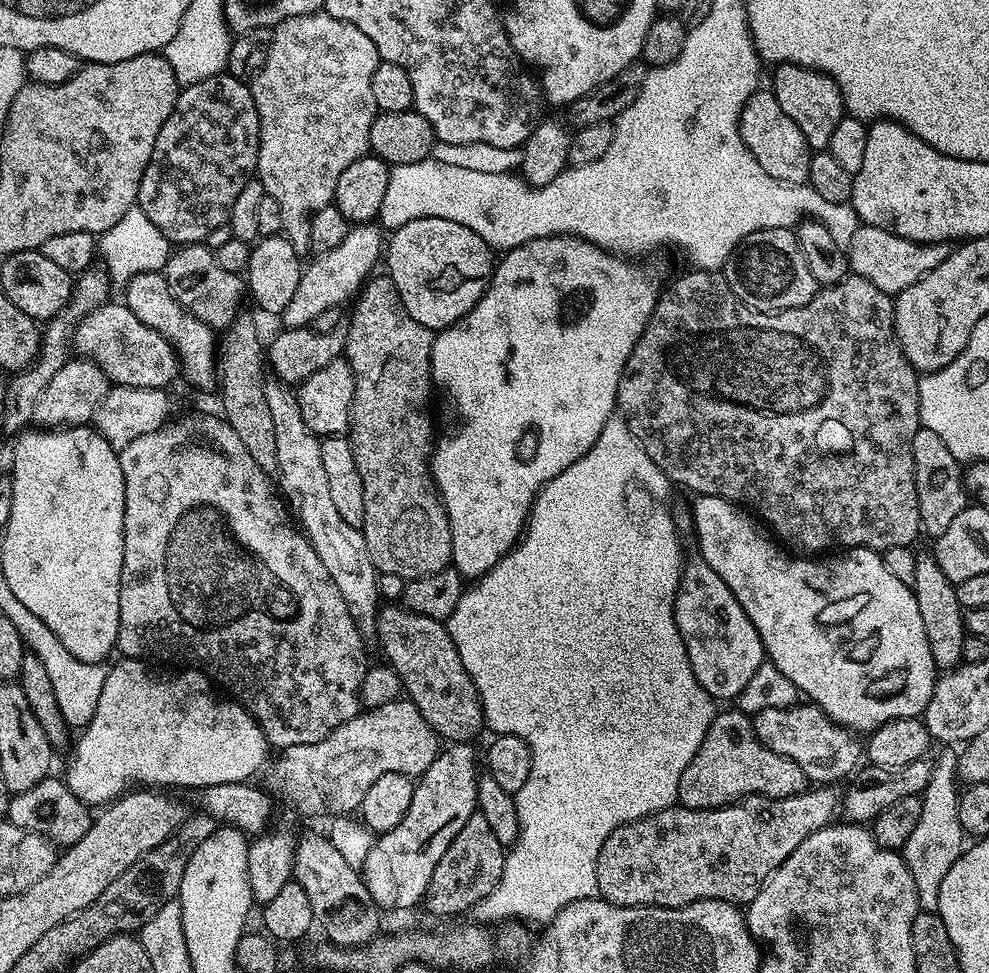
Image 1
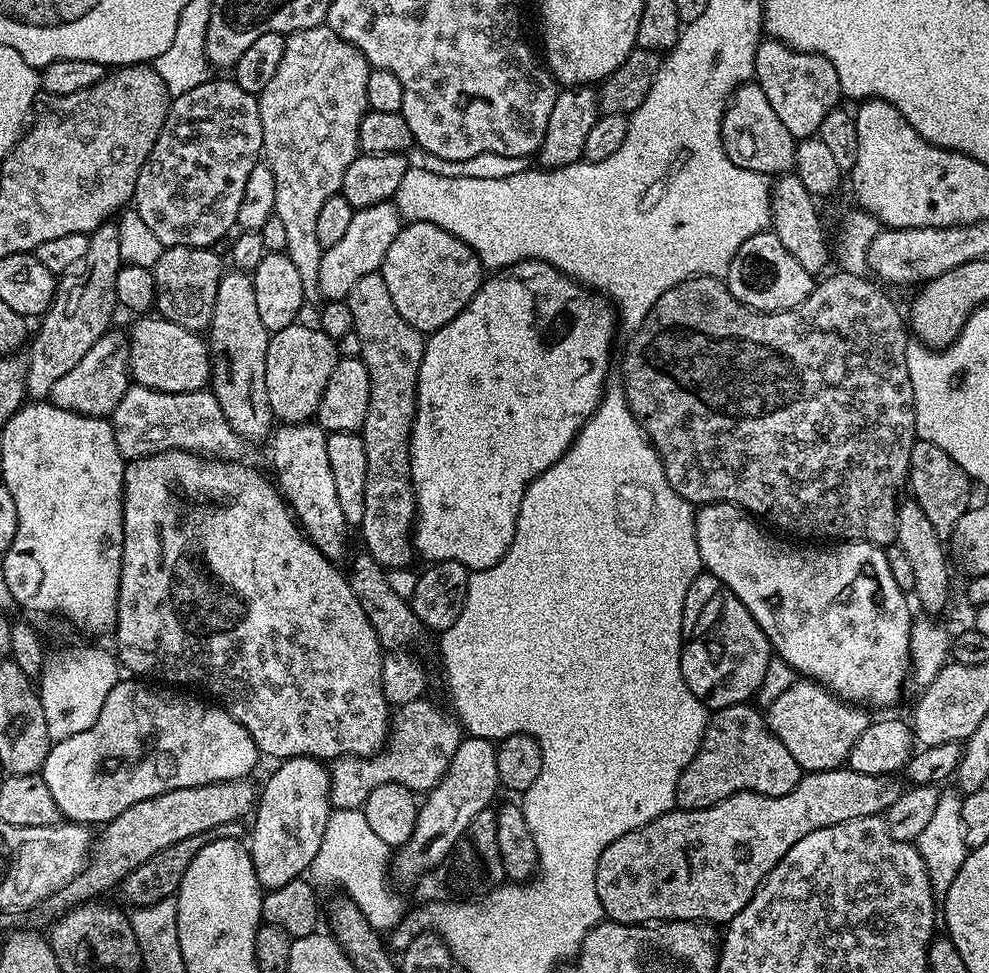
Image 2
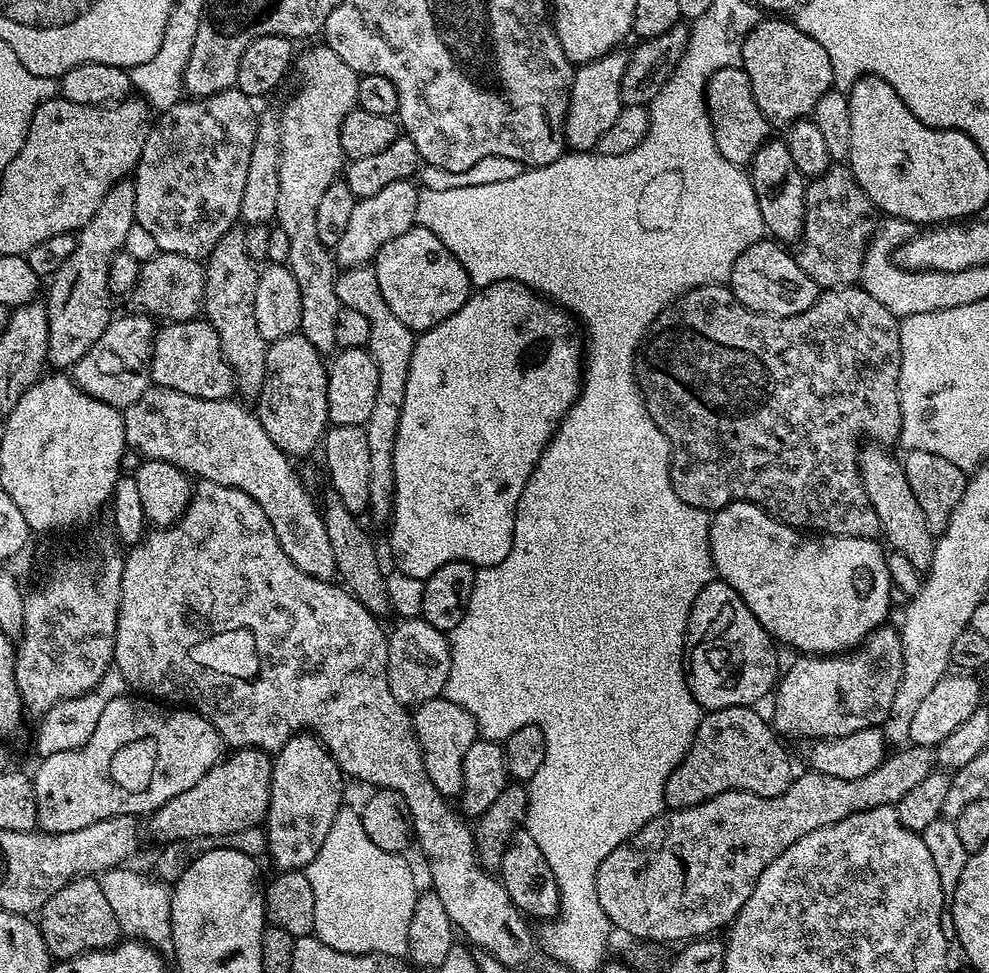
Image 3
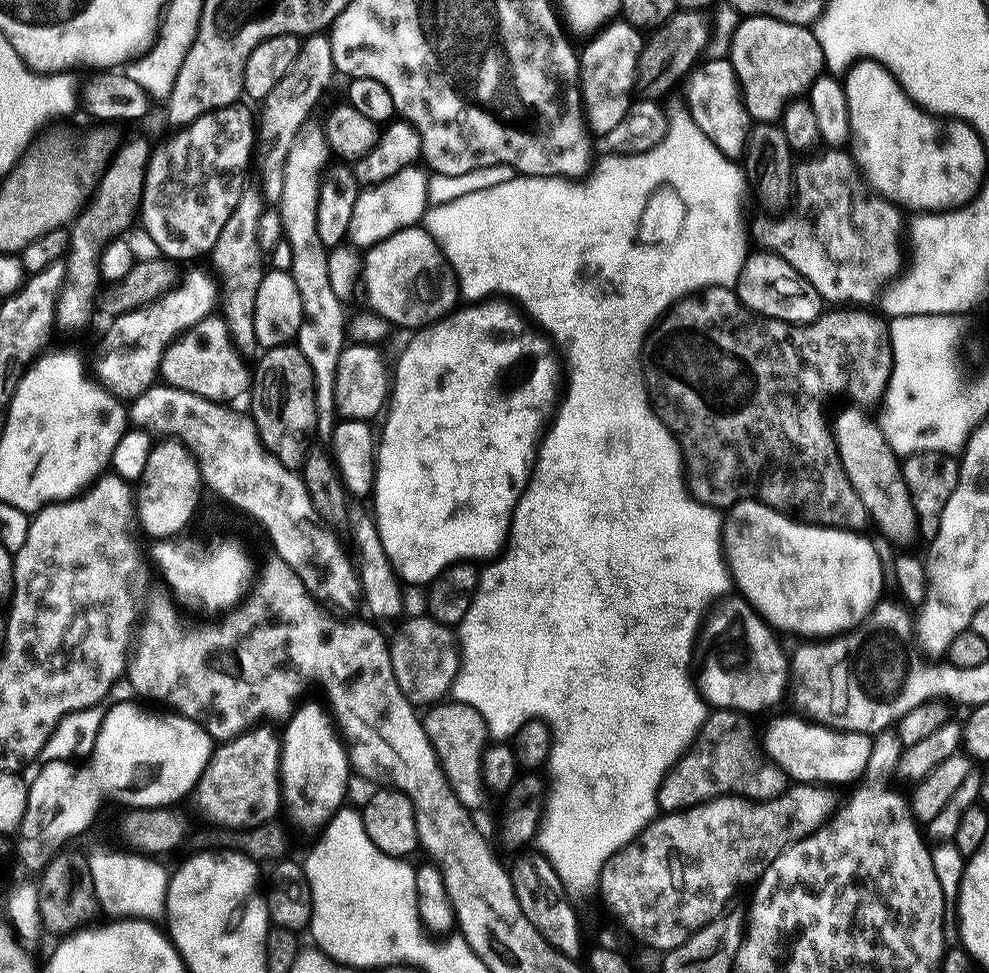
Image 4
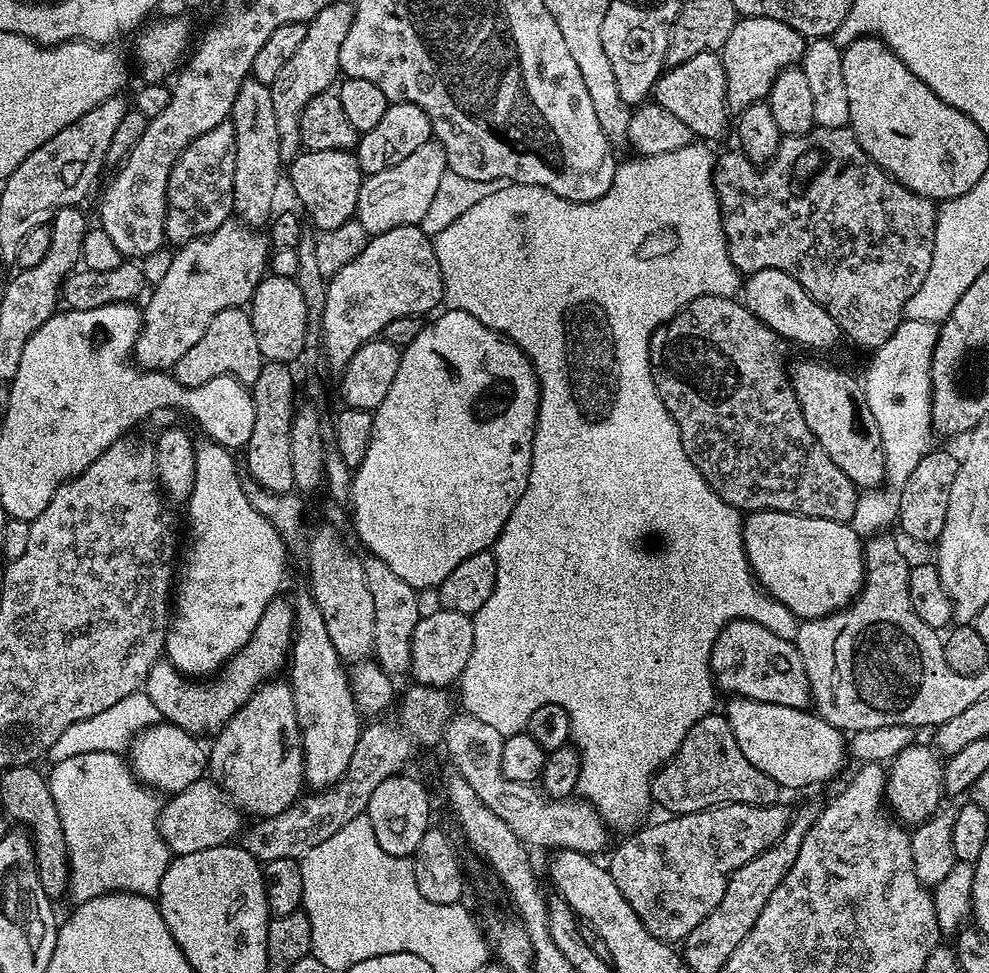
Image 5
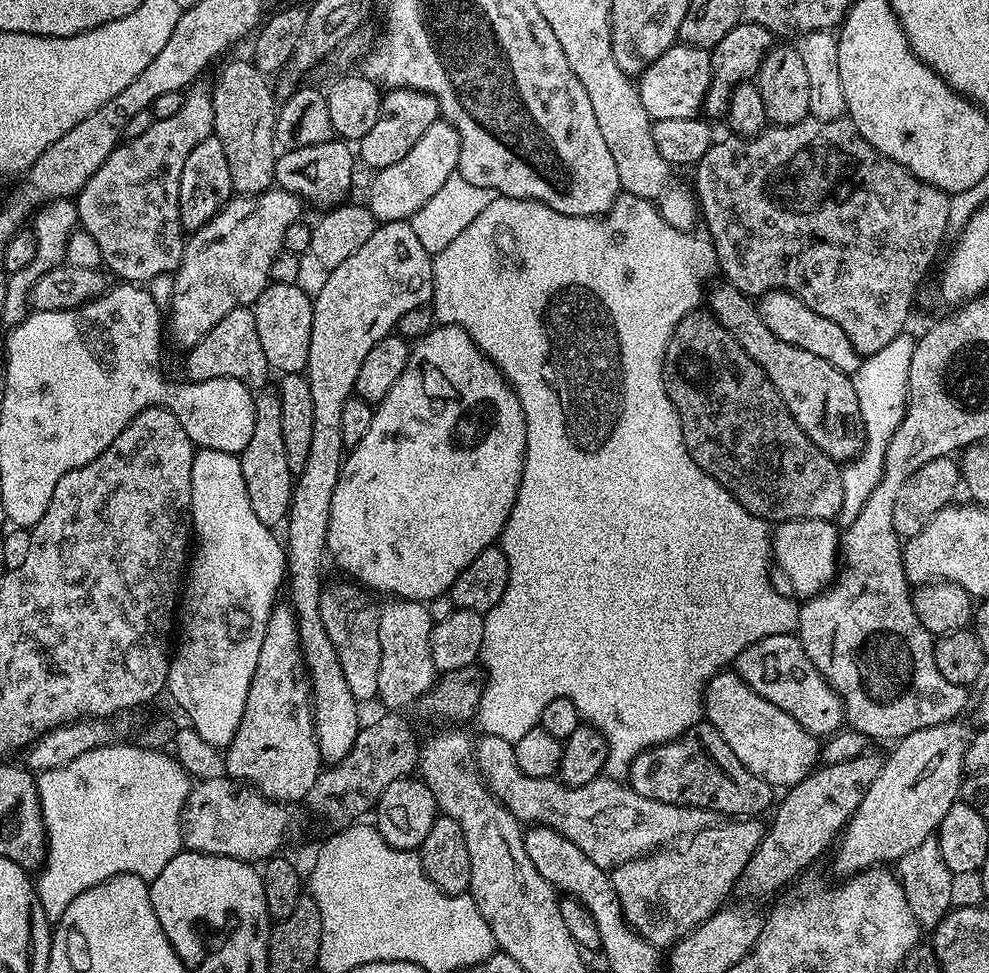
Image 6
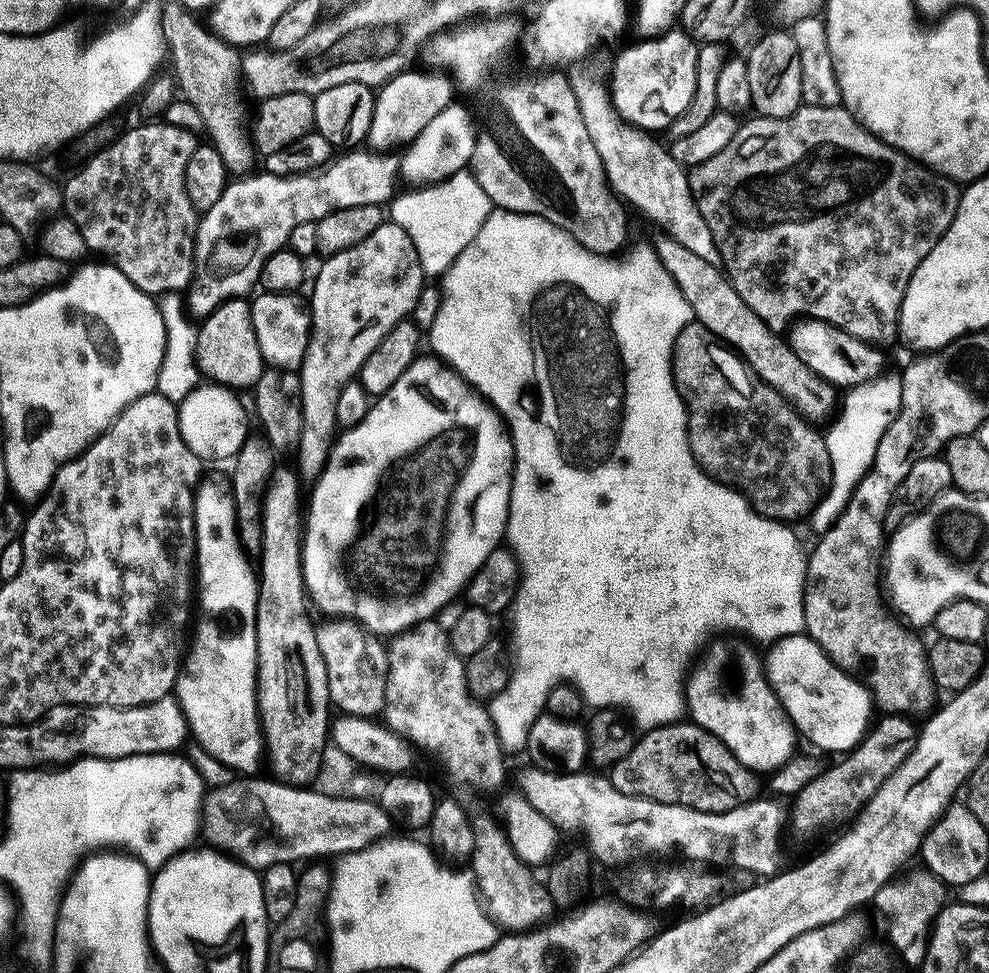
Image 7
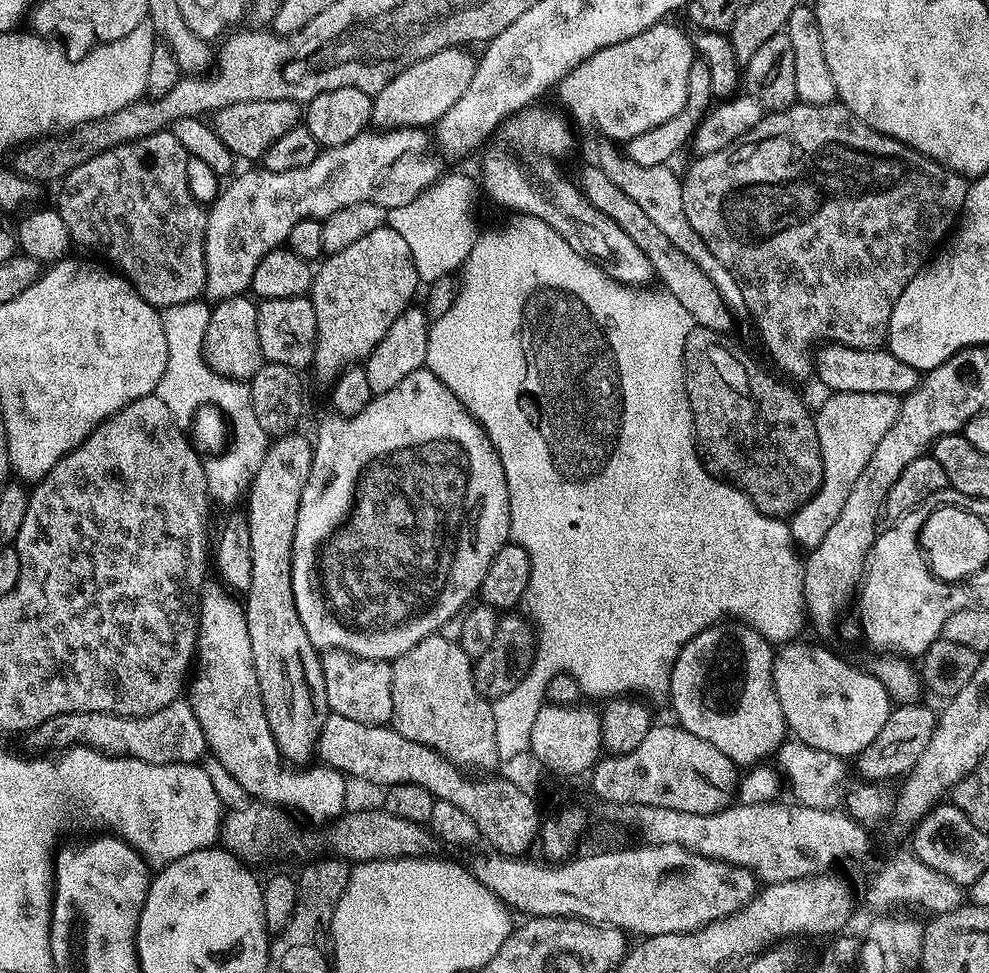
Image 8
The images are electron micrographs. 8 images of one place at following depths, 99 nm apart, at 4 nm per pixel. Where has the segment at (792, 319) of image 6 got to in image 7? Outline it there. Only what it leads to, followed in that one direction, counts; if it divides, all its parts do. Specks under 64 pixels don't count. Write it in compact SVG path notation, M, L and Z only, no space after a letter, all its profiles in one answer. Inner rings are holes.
M800 318L795 323L786 332L788 345L792 347L794 354L798 354L798 358L802 358L802 362L806 362L812 370L831 381L837 389L854 388L858 384L864 384L865 381L873 379L879 373L876 371L884 362L884 356L880 353L883 351L879 347L846 334L844 329L836 328L826 320Z

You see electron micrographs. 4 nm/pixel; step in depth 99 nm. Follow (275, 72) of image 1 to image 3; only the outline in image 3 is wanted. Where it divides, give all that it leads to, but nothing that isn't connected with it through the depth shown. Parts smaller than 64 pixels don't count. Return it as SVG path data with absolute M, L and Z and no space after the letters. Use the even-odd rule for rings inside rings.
M319 46L320 48L308 48L304 53L299 53L298 59L295 61L294 68L300 71L300 89L292 96L292 101L284 108L284 113L279 113L278 127L280 130L280 177L278 178L278 206L276 207L276 220L278 226L282 230L286 230L286 238L290 240L290 254L288 255L288 263L286 267L294 274L294 278L298 282L298 290L300 291L300 305L302 306L302 314L300 315L299 335L307 338L317 351L321 354L328 354L336 348L336 339L334 338L334 326L338 322L342 311L342 305L338 294L336 293L336 277L337 269L334 267L333 257L330 255L329 249L318 238L318 230L314 226L314 218L318 210L318 202L322 199L322 194L326 194L326 190L341 175L342 169L346 164L346 157L342 150L342 122L346 118L346 114L350 114L352 109L356 107L356 99L358 98L358 82L360 76L350 66L346 66L346 62L342 62L342 58L338 58L338 54L334 54L334 50L330 50L327 46Z

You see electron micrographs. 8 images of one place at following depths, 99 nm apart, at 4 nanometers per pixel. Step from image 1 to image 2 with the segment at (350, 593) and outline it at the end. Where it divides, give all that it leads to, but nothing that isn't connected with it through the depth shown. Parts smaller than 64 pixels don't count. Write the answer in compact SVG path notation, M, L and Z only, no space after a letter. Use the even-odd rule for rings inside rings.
M305 422L279 425L273 433L272 462L276 484L289 504L301 529L317 550L333 562L345 554L350 526L342 514L338 494L335 493L334 474L327 457L327 433L321 426Z

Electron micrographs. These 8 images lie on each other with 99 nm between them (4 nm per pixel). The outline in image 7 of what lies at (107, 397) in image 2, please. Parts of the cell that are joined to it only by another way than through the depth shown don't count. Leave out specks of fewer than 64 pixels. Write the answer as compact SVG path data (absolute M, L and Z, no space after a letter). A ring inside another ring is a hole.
M364 150L345 151L341 160L335 159L319 174L249 174L229 183L222 198L199 217L196 226L192 280L186 289L187 311L193 317L203 318L228 300L247 297L247 292L259 285L266 258L287 245L294 226L318 221L334 210L350 206L383 205L392 188L393 161L391 164L383 155L360 151Z

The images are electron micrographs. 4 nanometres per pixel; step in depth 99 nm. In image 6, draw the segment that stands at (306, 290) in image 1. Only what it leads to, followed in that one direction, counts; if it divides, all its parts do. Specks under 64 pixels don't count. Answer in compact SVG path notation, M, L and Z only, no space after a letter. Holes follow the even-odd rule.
M441 118L414 142L410 154L402 158L402 162L394 162L394 166L386 166L375 173L372 185L368 188L368 200L366 207L376 215L377 221L387 222L389 220L411 221L412 215L434 194L438 194L442 182L450 178L457 171L456 163L460 153L460 139L447 120Z

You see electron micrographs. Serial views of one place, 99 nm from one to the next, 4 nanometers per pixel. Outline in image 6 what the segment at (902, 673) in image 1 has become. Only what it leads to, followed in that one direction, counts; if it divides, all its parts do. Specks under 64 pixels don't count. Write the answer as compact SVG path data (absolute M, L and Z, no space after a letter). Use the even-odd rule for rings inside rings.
M786 520L775 525L770 536L772 556L775 563L776 560L780 563L785 578L792 580L792 588L797 592L797 597L817 596L835 581L841 533L838 528L836 532L834 525L822 520Z

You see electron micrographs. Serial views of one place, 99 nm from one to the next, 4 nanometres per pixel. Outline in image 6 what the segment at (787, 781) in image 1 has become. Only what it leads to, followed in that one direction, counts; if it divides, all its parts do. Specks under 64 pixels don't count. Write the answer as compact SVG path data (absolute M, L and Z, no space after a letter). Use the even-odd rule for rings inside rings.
M707 722L696 724L674 740L639 752L628 768L626 783L642 798L681 804L684 808L703 808L713 814L725 812L728 818L756 818L774 804L773 785L746 770L738 762L738 754L726 746L726 738Z

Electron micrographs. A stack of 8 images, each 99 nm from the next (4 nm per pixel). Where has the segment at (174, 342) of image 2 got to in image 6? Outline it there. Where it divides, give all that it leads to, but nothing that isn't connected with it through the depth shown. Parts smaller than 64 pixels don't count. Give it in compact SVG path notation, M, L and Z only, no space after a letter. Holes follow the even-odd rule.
M251 307L230 310L230 314L226 314L226 318L222 318L222 322L218 322L218 326L214 326L214 330L205 334L193 348L187 349L186 356L188 356L188 361L185 362L184 368L188 371L187 379L192 382L234 378L253 390L260 390L267 385L264 383L267 382L268 376L270 377L266 353L263 352L262 342L258 339L258 326L254 322L254 311Z

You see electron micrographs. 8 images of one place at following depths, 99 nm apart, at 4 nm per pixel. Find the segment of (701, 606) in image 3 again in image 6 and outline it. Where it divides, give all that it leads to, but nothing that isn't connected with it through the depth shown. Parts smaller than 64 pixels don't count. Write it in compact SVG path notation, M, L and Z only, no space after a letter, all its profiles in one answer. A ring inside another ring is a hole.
M795 635L767 636L754 642L736 657L734 668L753 692L757 692L762 698L766 698L774 706L778 706L778 710L793 716L804 729L817 738L827 738L833 735L845 723L844 705L840 702L839 694L828 685L826 678L804 653L804 647Z

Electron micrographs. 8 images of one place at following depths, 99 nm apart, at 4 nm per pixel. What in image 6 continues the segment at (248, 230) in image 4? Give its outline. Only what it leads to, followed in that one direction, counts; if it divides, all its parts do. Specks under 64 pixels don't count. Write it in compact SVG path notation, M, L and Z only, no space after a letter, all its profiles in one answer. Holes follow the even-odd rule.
M244 60L230 61L221 70L216 85L210 88L214 110L212 131L222 142L222 150L226 150L233 189L240 194L255 194L269 191L274 184L274 166L278 155L274 122L278 100L272 97L269 77L257 70L255 64Z

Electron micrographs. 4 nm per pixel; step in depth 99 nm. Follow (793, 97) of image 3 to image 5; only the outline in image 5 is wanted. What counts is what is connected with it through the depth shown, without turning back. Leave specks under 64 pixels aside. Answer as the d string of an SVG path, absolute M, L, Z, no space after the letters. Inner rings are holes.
M757 16L737 19L722 49L729 109L738 114L746 110L746 106L761 103L772 91L778 74L803 61L805 47L805 37L798 30L786 26L786 22Z

